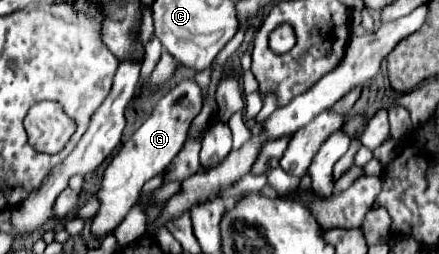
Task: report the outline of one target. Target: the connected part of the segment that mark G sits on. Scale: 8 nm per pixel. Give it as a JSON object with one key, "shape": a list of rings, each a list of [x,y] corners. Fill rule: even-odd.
{"shape":[[[181,81],[157,101],[153,115],[133,133],[133,137],[121,147],[121,151],[111,159],[111,163],[105,169],[103,185],[99,191],[101,207],[93,217],[93,225],[91,225],[93,235],[99,237],[115,231],[119,223],[125,219],[125,215],[129,213],[129,209],[137,203],[145,181],[165,171],[165,167],[181,151],[193,119],[201,111],[201,103],[203,103],[203,95],[195,81]]]}

